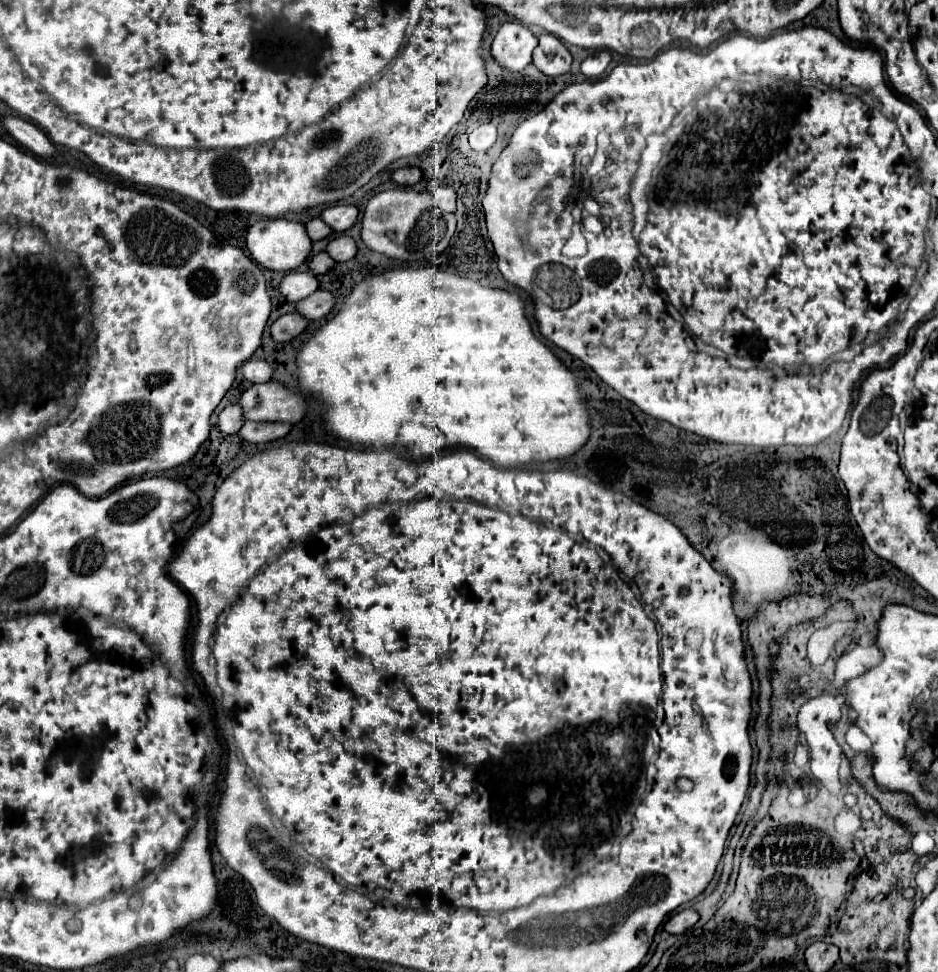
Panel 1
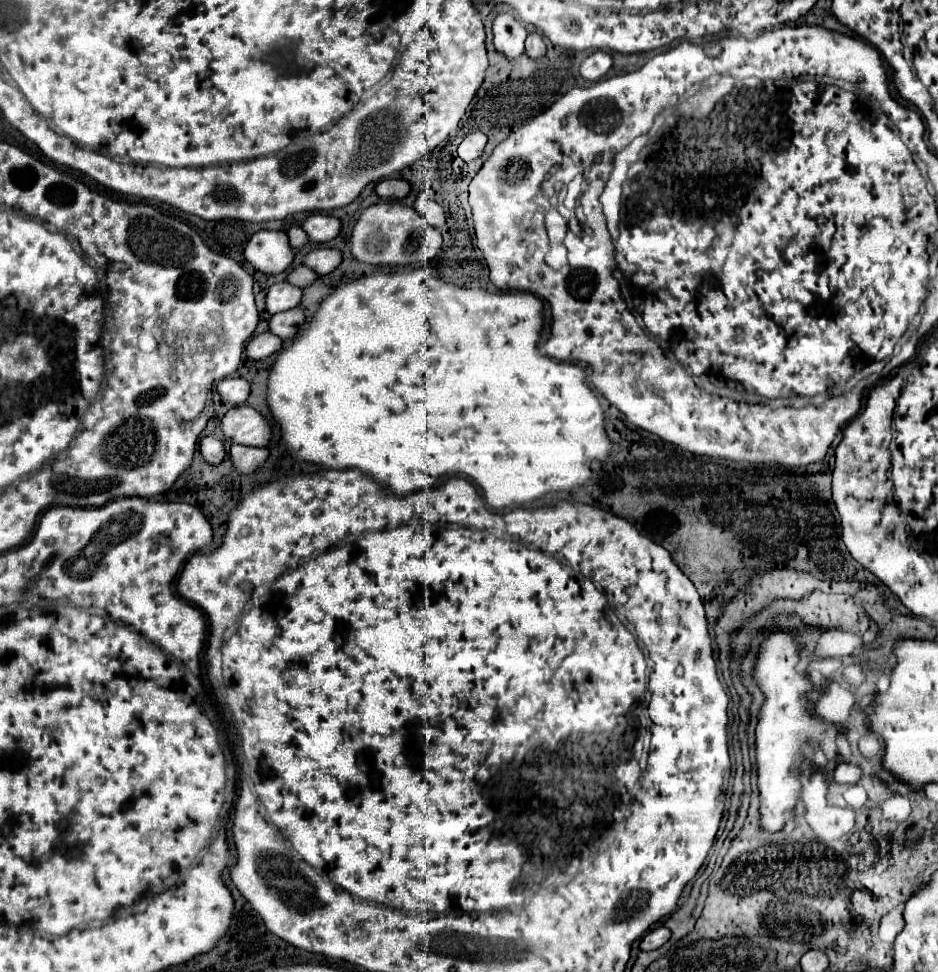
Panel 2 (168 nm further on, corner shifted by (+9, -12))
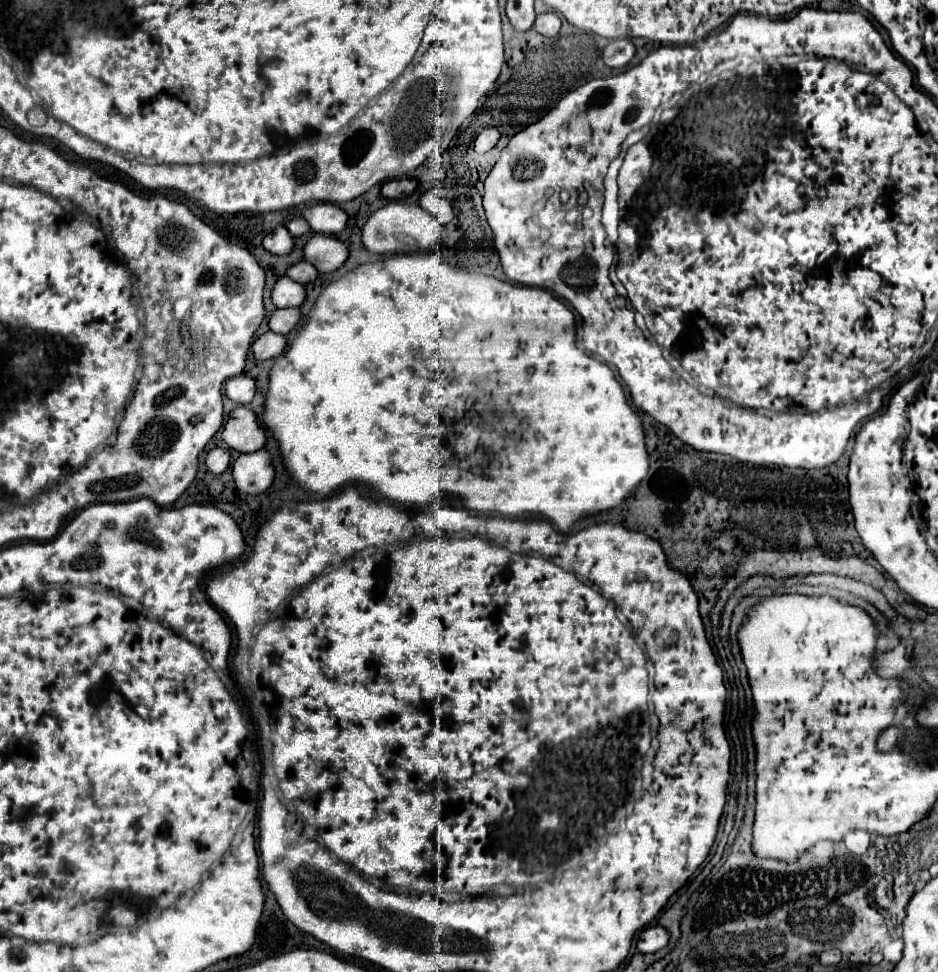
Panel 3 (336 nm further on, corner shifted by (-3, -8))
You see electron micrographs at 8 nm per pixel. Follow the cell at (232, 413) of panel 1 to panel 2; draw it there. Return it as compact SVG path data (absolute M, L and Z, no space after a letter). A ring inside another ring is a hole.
M204 436L200 440L200 452L202 452L204 460L210 462L210 464L220 464L224 460L224 456L226 456L224 444L214 436Z

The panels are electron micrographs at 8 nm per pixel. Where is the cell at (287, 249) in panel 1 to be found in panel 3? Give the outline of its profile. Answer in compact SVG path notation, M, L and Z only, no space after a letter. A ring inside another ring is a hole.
M276 226L272 232L268 232L262 240L262 246L270 252L270 254L288 254L294 248L294 238L292 234L288 234L286 226Z

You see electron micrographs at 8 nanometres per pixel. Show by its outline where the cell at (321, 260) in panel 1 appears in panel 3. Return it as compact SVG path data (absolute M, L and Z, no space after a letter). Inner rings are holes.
M300 260L300 262L296 262L296 264L290 266L290 270L286 272L286 276L292 278L292 280L296 280L296 282L300 282L300 284L308 284L308 282L316 280L318 270L312 264Z

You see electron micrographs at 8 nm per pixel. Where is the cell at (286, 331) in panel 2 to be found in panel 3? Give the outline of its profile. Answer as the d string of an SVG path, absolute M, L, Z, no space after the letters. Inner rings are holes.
M286 308L286 310L274 310L270 320L268 320L268 328L276 334L288 334L296 328L300 320L300 310L298 308Z

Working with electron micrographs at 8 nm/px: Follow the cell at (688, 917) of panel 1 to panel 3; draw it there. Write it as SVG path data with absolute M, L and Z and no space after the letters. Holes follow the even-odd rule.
M650 926L640 932L636 948L646 954L646 952L656 952L666 944L668 944L668 932L662 926Z

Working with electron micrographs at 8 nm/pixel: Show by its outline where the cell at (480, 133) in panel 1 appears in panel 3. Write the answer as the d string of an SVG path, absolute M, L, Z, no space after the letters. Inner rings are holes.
M486 128L486 130L482 130L482 132L478 134L476 142L474 142L476 152L480 152L480 154L488 152L492 146L496 146L498 138L500 138L500 132L498 132L496 128Z

